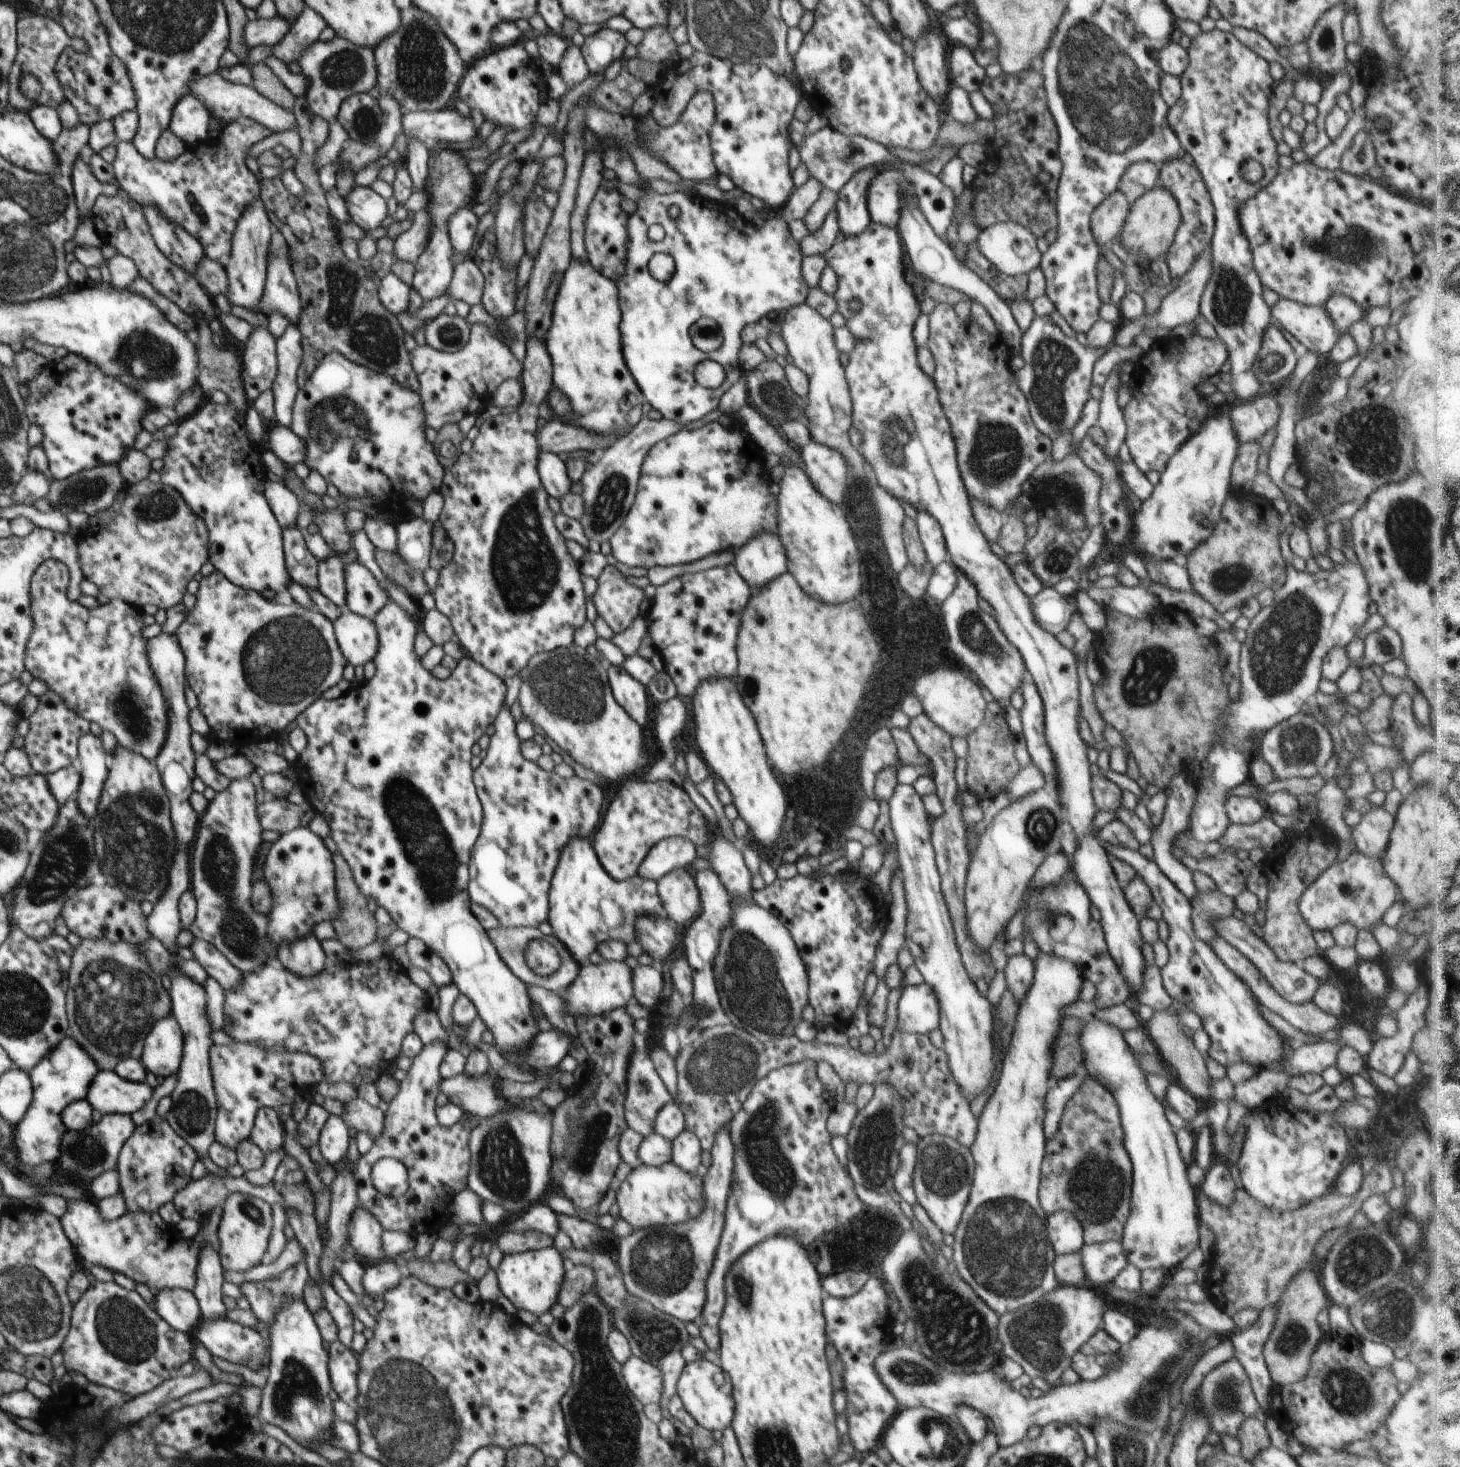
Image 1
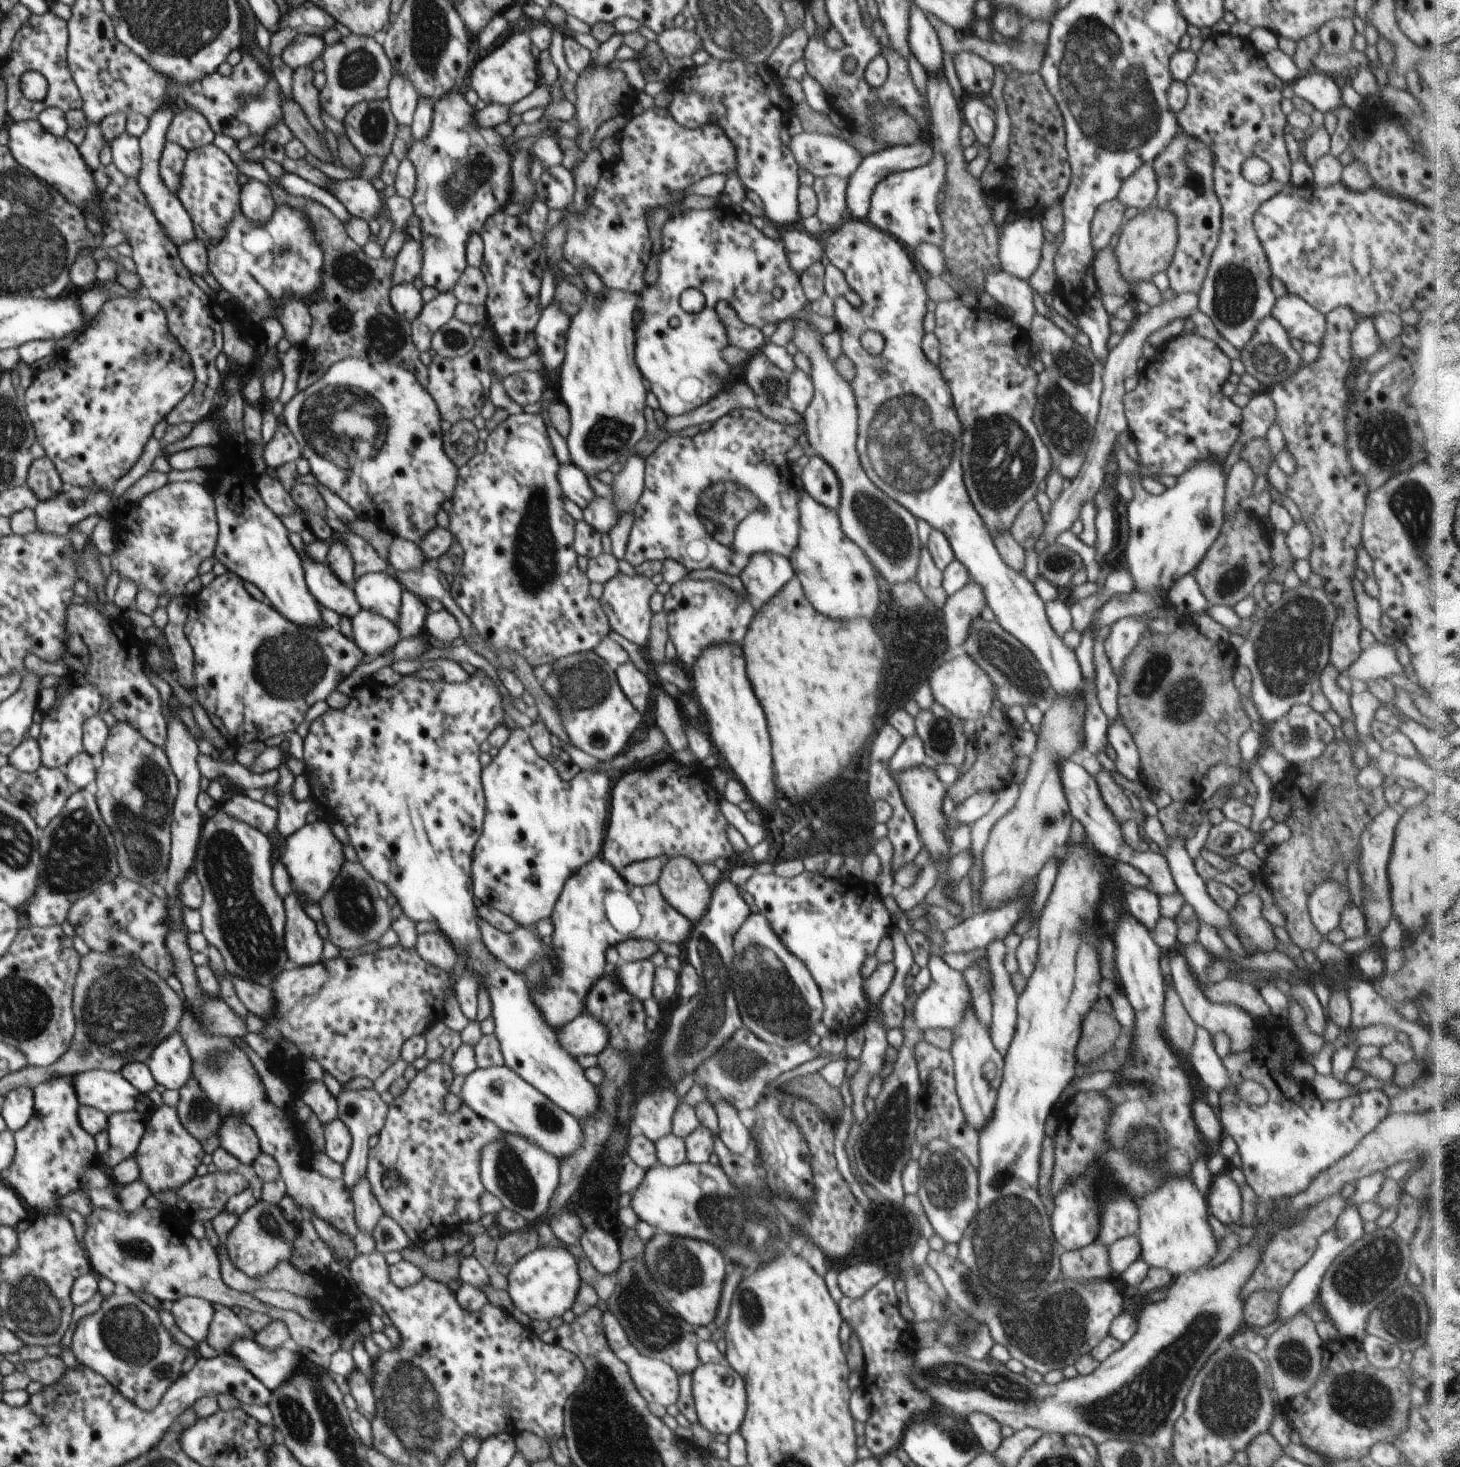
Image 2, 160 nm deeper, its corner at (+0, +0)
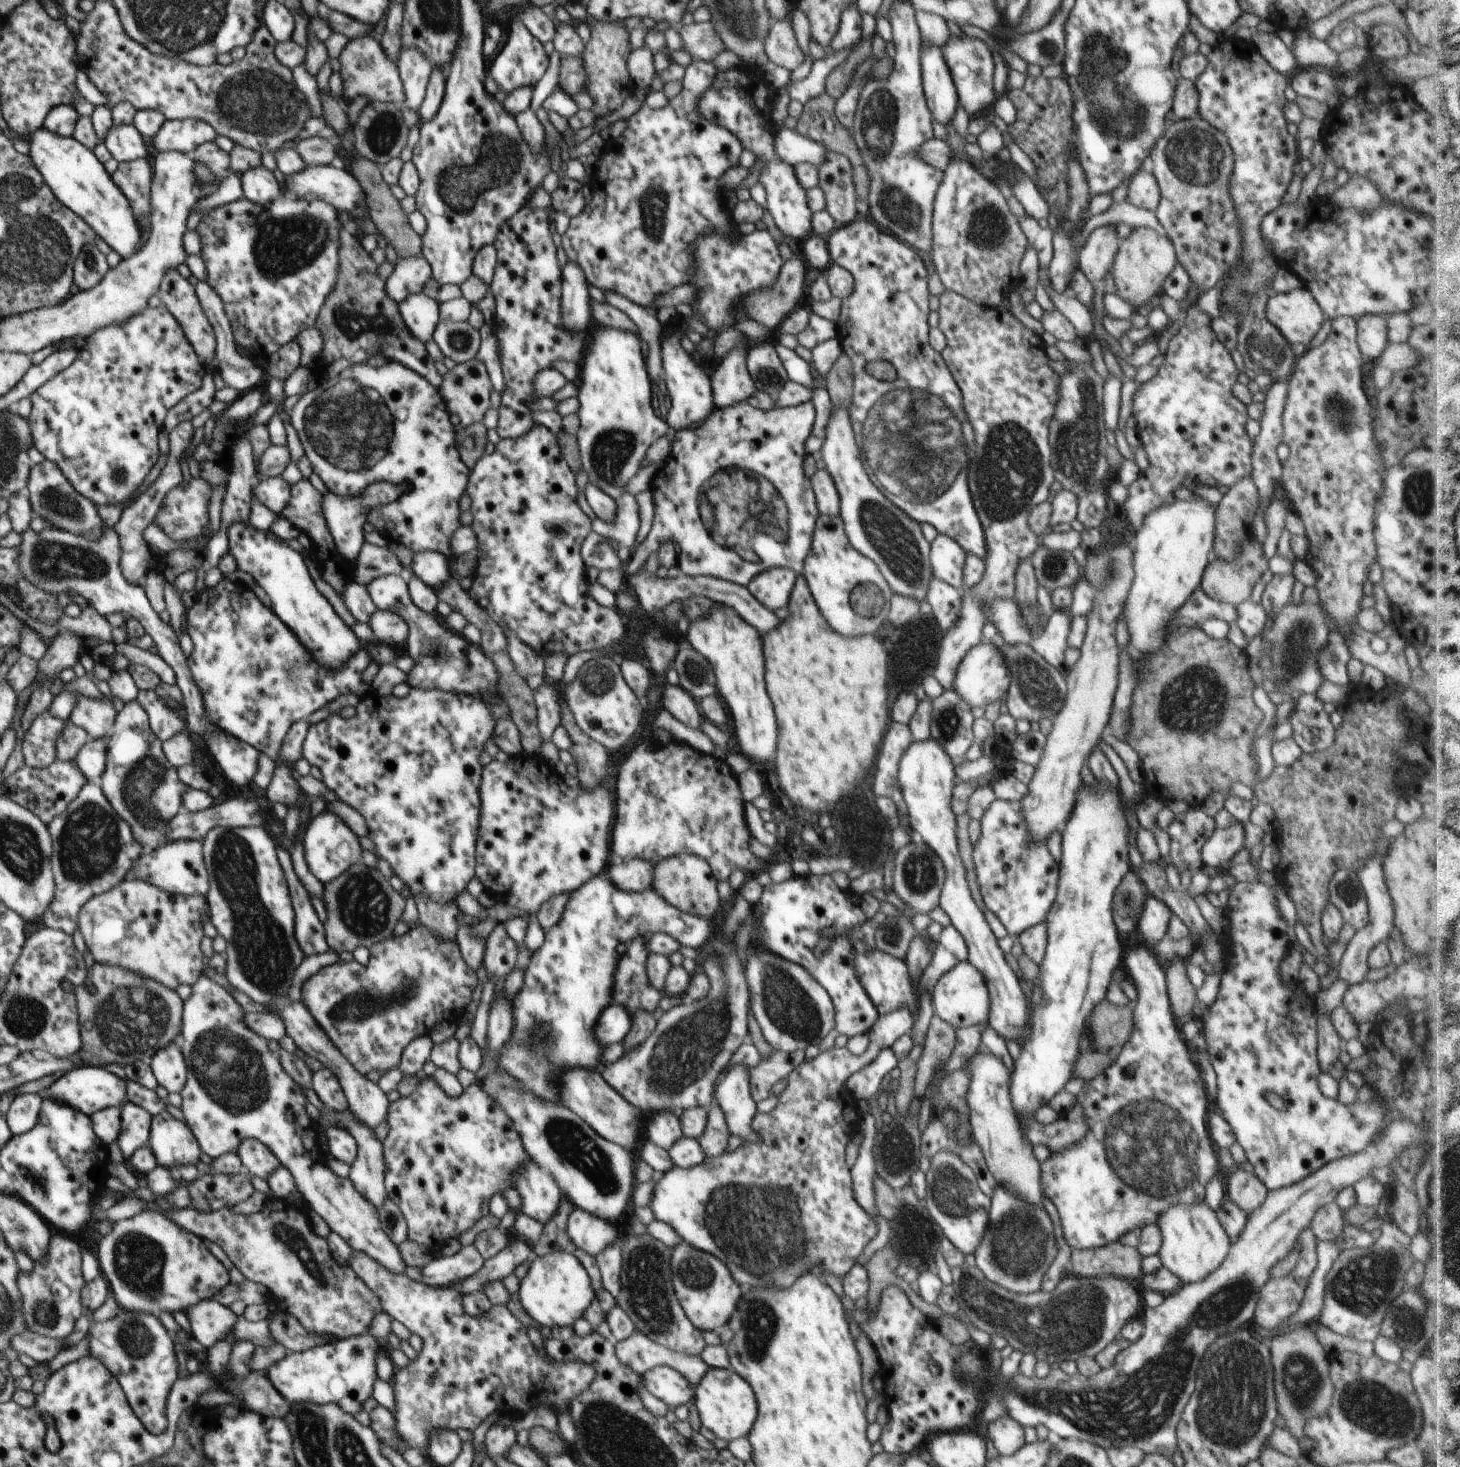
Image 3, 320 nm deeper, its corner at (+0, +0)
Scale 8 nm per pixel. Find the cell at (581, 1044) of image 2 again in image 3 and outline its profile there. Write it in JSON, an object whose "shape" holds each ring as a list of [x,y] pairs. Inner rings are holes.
{"shape":[[[614,1003],[604,1010],[604,1016],[600,1016],[600,1024],[596,1026],[596,1036],[602,1044],[610,1046],[614,1042],[620,1042],[630,1032],[633,1025],[633,1014],[621,1004]]]}

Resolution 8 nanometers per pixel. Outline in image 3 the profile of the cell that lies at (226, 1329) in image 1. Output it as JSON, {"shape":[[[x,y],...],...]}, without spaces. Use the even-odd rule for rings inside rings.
{"shape":[[[362,1333],[345,1339],[336,1339],[335,1342],[326,1343],[304,1352],[286,1355],[282,1360],[275,1362],[266,1370],[272,1384],[286,1397],[289,1403],[310,1403],[315,1405],[338,1405],[349,1415],[356,1415],[362,1411],[362,1404],[373,1396],[374,1383],[377,1379],[376,1359],[381,1352],[388,1349],[378,1345],[378,1341],[370,1333]]]}

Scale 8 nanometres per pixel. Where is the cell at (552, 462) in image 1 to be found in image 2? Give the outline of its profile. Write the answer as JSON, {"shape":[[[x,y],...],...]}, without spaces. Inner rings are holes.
{"shape":[[[561,464],[557,477],[564,497],[573,500],[580,508],[585,509],[596,497],[585,472],[576,465]]]}

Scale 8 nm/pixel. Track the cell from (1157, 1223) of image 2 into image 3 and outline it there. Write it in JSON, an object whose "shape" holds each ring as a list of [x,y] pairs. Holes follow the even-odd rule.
{"shape":[[[1205,1202],[1171,1206],[1159,1215],[1156,1224],[1163,1234],[1163,1243],[1158,1256],[1163,1266],[1175,1274],[1184,1285],[1204,1280],[1228,1256],[1232,1242],[1220,1224],[1216,1211]]]}

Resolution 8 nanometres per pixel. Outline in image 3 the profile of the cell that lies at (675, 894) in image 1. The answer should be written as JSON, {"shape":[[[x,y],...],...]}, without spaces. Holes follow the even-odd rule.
{"shape":[[[679,854],[659,860],[653,864],[652,890],[656,891],[668,904],[691,915],[711,919],[720,908],[718,880],[711,866],[701,856]]]}

